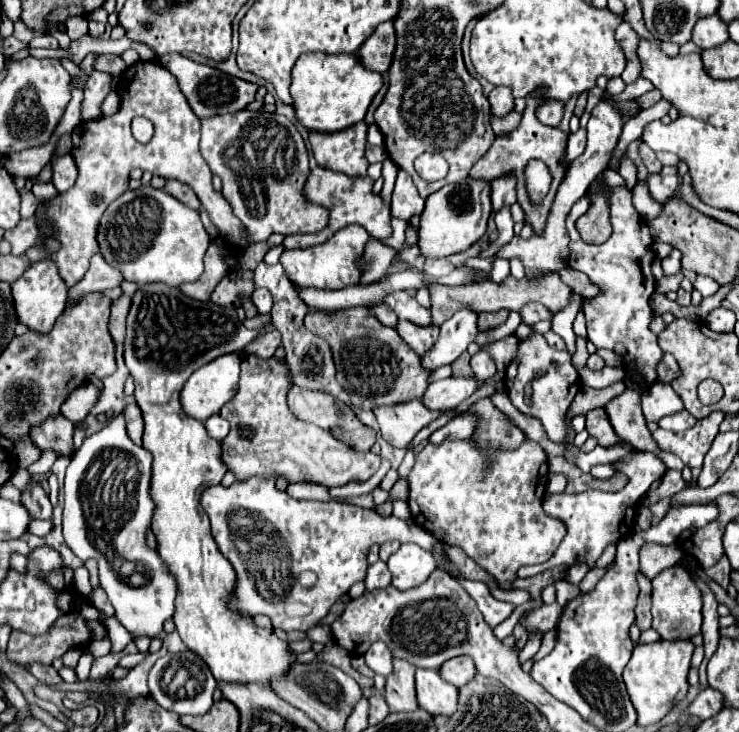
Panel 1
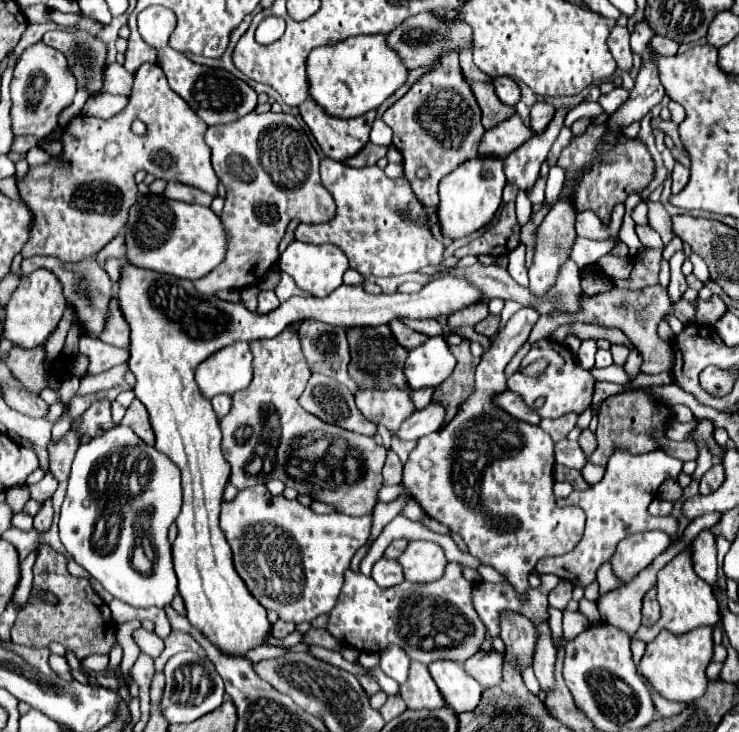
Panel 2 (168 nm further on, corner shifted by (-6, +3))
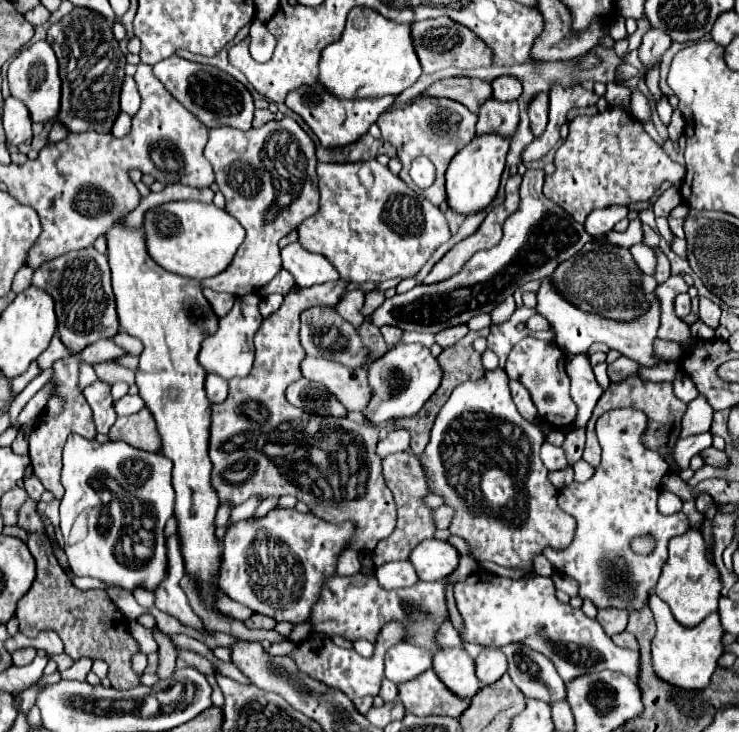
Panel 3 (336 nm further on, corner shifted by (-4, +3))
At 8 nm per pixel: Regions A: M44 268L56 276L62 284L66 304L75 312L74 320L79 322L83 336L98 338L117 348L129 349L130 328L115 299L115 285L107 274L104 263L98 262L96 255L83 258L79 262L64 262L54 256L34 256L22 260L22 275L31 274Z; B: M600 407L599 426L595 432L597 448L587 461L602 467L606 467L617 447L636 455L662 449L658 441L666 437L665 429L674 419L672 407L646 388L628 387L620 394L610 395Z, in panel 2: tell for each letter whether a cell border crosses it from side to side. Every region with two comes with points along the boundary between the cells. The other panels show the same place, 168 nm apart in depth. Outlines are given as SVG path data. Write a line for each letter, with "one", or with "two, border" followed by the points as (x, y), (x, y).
A: two, border (114, 297), (108, 304), (107, 318), (100, 336)
B: one

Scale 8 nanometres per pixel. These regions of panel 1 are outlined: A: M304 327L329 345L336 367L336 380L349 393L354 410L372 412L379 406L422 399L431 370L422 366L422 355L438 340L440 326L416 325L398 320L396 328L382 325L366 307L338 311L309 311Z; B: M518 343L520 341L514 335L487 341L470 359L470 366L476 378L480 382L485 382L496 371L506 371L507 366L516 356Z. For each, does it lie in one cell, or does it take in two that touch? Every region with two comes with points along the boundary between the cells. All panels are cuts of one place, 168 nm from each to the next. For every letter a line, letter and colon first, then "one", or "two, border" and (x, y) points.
A: two, border (396, 328), (397, 333), (421, 356)
B: two, border (481, 349), (491, 356), (496, 370)

